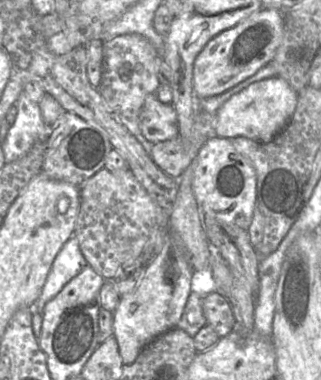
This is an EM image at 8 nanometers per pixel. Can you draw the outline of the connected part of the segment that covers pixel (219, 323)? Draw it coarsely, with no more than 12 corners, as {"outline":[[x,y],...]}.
{"outline":[[217,291],[203,296],[207,325],[219,338],[235,326],[227,298]]}

